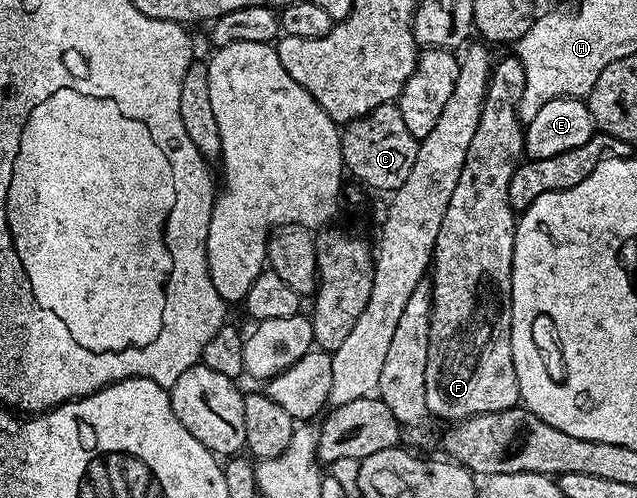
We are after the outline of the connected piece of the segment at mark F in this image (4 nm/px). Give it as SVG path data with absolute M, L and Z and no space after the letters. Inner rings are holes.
M509 54L501 62L492 67L489 90L485 95L485 105L479 118L479 126L475 130L475 138L471 138L471 146L467 146L467 158L463 162L463 170L459 174L459 182L451 193L451 206L447 206L447 214L443 214L443 226L439 226L439 238L435 238L433 263L431 265L431 283L433 286L433 313L431 314L431 338L427 346L427 410L429 416L445 420L444 422L460 422L488 412L502 412L508 408L518 407L521 395L519 382L515 378L515 362L511 358L511 270L513 269L513 247L517 233L517 220L509 204L509 187L511 174L515 174L517 165L525 156L525 129L523 121L517 114L517 107L523 98L525 71L516 55Z

